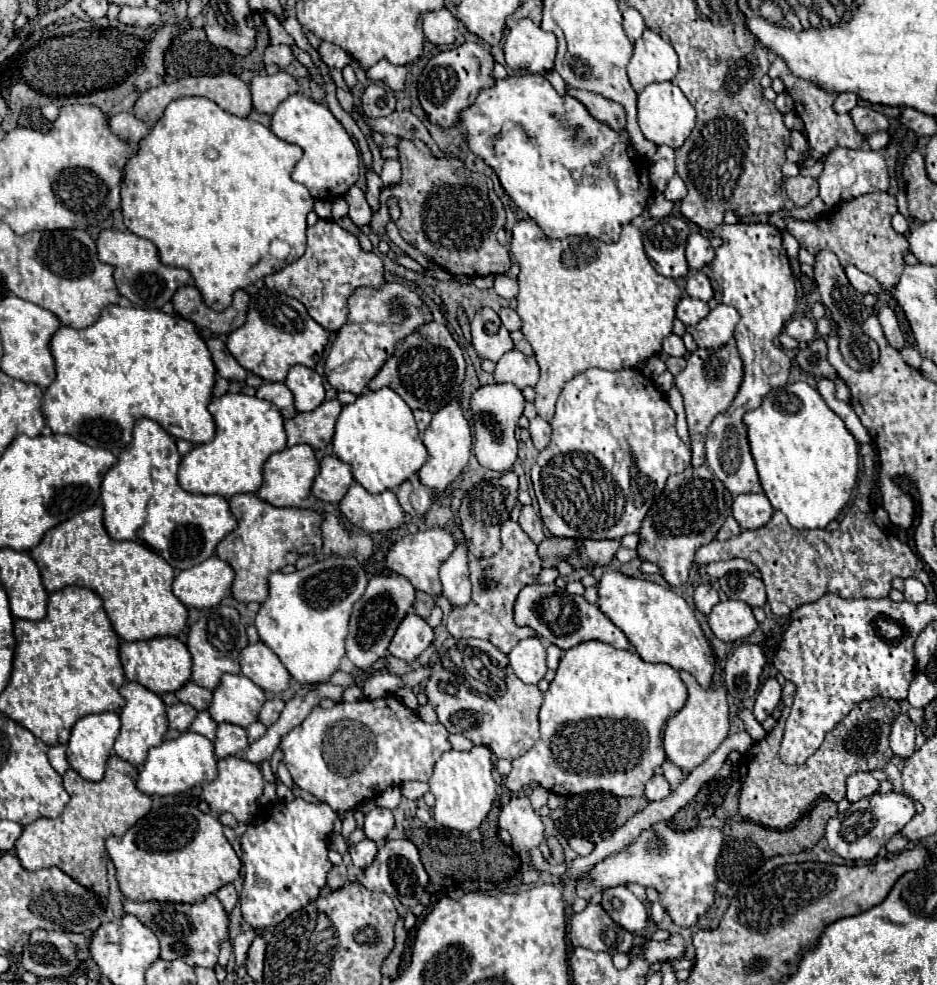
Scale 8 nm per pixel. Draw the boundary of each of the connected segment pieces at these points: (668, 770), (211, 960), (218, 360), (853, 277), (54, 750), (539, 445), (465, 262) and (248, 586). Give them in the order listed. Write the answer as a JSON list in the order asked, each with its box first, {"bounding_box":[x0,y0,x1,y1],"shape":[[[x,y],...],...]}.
[{"bounding_box":[661,760,685,790],"shape":[[[665,760],[661,768],[663,768],[665,778],[667,778],[667,780],[669,780],[669,784],[671,784],[671,790],[673,790],[673,788],[683,780],[683,778],[685,778],[685,774],[681,772],[681,768],[677,768],[671,760]]]},{"bounding_box":[123,894,229,968],"shape":[[[209,894],[203,902],[195,904],[125,900],[123,910],[125,914],[137,916],[141,924],[153,930],[153,934],[159,938],[163,960],[183,960],[189,966],[213,968],[217,964],[219,944],[229,936],[229,920],[215,894]]]},{"bounding_box":[205,338,247,380],"shape":[[[209,338],[205,340],[209,352],[211,352],[211,358],[213,358],[213,364],[215,364],[215,370],[219,376],[227,378],[227,380],[245,380],[247,376],[247,370],[243,366],[239,366],[239,362],[227,352],[225,344],[217,338]]]},{"bounding_box":[845,264,881,294],"shape":[[[853,264],[845,266],[845,274],[857,292],[861,292],[861,294],[879,294],[881,292],[881,286],[877,284],[877,280],[873,280],[873,276],[861,272]]]},{"bounding_box":[49,744,69,774],"shape":[[[61,744],[49,748],[49,762],[51,762],[51,766],[53,766],[59,774],[65,774],[65,770],[69,768],[69,762],[67,762],[67,758],[65,758],[65,750],[67,750],[67,748],[61,746]]]},{"bounding_box":[529,416,551,450],"shape":[[[539,416],[535,420],[531,420],[529,432],[531,432],[531,440],[533,440],[537,450],[543,450],[549,444],[549,440],[551,440],[551,424],[545,422]]]},{"bounding_box":[371,138,511,276],"shape":[[[401,138],[399,140],[399,144],[397,144],[397,150],[399,150],[399,162],[403,164],[403,176],[401,176],[401,180],[397,182],[397,184],[393,184],[393,186],[385,186],[383,190],[381,190],[381,196],[379,196],[379,210],[377,212],[373,212],[373,218],[371,218],[371,232],[375,232],[375,234],[385,234],[385,226],[391,222],[391,218],[389,218],[389,214],[387,214],[387,198],[389,196],[395,196],[397,200],[399,200],[399,206],[401,206],[401,218],[395,222],[397,224],[397,228],[399,228],[399,232],[401,232],[401,238],[405,240],[405,242],[409,242],[411,246],[415,246],[417,250],[421,250],[425,256],[429,256],[435,264],[439,264],[441,268],[445,268],[447,272],[451,272],[451,274],[455,274],[455,276],[487,276],[487,274],[505,274],[509,268],[511,268],[511,258],[509,258],[509,252],[507,252],[507,248],[503,248],[497,240],[495,240],[495,234],[497,234],[497,230],[499,228],[505,228],[505,208],[503,208],[503,202],[501,202],[501,198],[495,194],[495,190],[493,190],[493,182],[491,182],[491,178],[489,176],[485,176],[485,174],[477,174],[477,172],[471,172],[459,158],[451,158],[451,156],[445,156],[445,158],[435,158],[433,154],[431,154],[431,150],[429,150],[429,146],[423,142],[423,140],[407,140],[407,138]]]},{"bounding_box":[215,494,321,602],"shape":[[[255,494],[231,496],[229,510],[237,520],[237,528],[219,542],[215,554],[235,572],[231,592],[239,602],[263,602],[265,582],[271,572],[281,570],[289,562],[295,562],[301,554],[321,552],[321,516],[313,510],[277,508],[259,500]]]}]

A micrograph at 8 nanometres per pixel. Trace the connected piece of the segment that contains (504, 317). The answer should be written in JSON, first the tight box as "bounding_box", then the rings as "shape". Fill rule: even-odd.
{"bounding_box":[499,308,521,332],"shape":[[[501,308],[501,310],[499,310],[499,318],[501,318],[503,326],[505,326],[509,332],[521,328],[521,320],[519,320],[519,316],[517,316],[517,312],[515,312],[513,308]]]}

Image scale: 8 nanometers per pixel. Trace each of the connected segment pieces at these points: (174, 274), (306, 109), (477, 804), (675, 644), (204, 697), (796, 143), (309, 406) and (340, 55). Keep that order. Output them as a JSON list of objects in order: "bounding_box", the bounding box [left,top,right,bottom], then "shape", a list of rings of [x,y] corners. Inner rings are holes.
[{"bounding_box":[97,230,189,308],"shape":[[[101,230],[97,240],[97,256],[101,262],[109,264],[115,268],[113,278],[117,284],[117,292],[131,300],[133,306],[139,308],[163,308],[175,290],[179,286],[185,286],[189,282],[189,272],[183,268],[171,268],[159,262],[157,248],[151,240],[145,240],[141,236],[135,236],[131,232],[121,232],[121,230]]]},{"bounding_box":[271,94,359,202],"shape":[[[293,94],[283,100],[271,116],[271,130],[275,136],[289,144],[297,144],[303,150],[301,162],[297,162],[291,178],[303,184],[315,200],[333,202],[345,194],[359,176],[359,152],[345,132],[341,122],[329,112],[325,104],[313,102],[303,94]]]},{"bounding_box":[429,746,495,832],"shape":[[[473,746],[469,752],[449,750],[445,752],[433,768],[429,778],[431,792],[435,796],[433,816],[439,824],[451,826],[459,832],[471,832],[479,828],[479,824],[489,814],[495,800],[495,780],[491,776],[491,750],[487,746]]]},{"bounding_box":[597,570,715,686],"shape":[[[607,570],[597,584],[599,610],[625,632],[637,654],[645,662],[669,664],[675,670],[687,670],[701,686],[711,684],[715,656],[705,638],[693,610],[673,590],[639,576],[625,576],[617,570]]]},{"bounding_box":[175,682,211,712],"shape":[[[187,682],[183,688],[179,688],[179,690],[175,692],[175,696],[177,696],[179,702],[191,704],[197,712],[201,712],[201,710],[207,710],[207,706],[209,706],[211,690],[201,688],[201,686],[193,684],[193,682]]]},{"bounding_box":[791,130,807,156],"shape":[[[791,130],[791,148],[795,150],[795,152],[799,152],[801,156],[807,152],[807,138],[799,132],[799,130]]]},{"bounding_box":[285,366,325,412],"shape":[[[291,366],[285,378],[285,386],[293,392],[297,412],[315,410],[325,398],[321,376],[307,366]]]},{"bounding_box":[317,42,351,70],"shape":[[[321,42],[321,46],[317,48],[321,60],[329,66],[329,68],[337,68],[337,70],[343,70],[349,62],[351,62],[351,56],[345,54],[339,46],[331,44],[331,42]]]}]

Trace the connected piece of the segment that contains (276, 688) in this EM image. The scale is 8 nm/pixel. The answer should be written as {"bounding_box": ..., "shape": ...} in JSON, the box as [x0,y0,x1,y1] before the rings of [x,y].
{"bounding_box":[239,642,289,692],"shape":[[[263,642],[247,644],[239,652],[241,674],[253,680],[265,692],[283,692],[289,686],[289,672],[281,660]]]}

